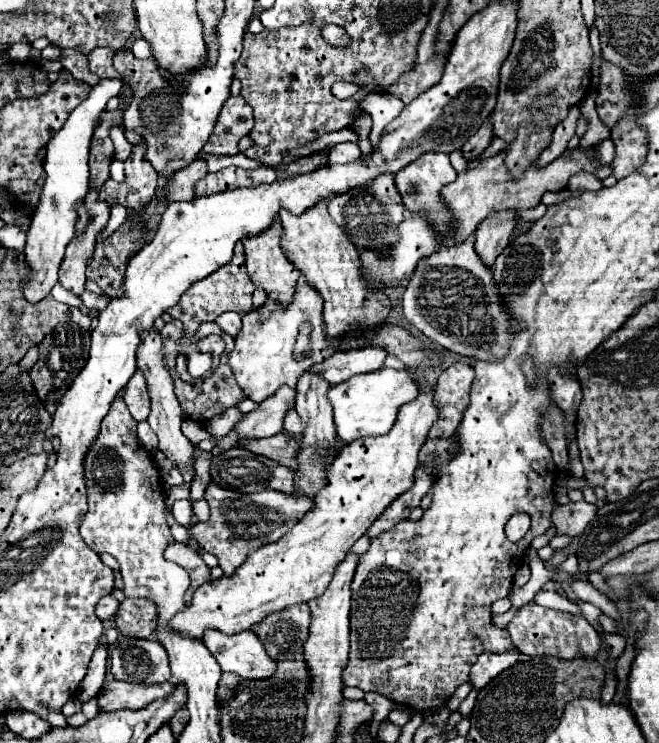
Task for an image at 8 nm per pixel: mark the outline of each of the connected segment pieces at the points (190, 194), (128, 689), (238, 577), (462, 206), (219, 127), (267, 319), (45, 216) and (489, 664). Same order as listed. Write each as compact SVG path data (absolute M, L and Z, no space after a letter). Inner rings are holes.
M195 159L189 167L175 173L167 183L167 201L187 201L195 197L195 183L203 179L207 165L201 159Z
M127 681L105 683L97 695L99 711L119 711L119 709L143 709L151 701L167 697L173 693L173 683L161 685L133 685Z
M425 385L421 387L419 397L401 407L399 417L387 435L357 439L339 451L337 459L331 463L327 487L315 497L313 511L279 541L251 551L235 575L223 575L221 579L213 579L199 587L191 605L183 607L183 611L171 619L171 627L199 641L209 629L233 635L249 631L275 611L323 595L335 567L345 559L353 543L367 533L393 499L413 485L413 473L419 465L417 453L437 417L433 393L429 393Z
M595 147L589 149L573 149L573 151L565 151L561 157L557 157L555 161L551 161L545 167L535 167L531 165L519 179L513 179L509 183L509 175L507 175L507 167L503 167L503 153L497 153L489 159L479 159L471 165L467 165L467 169L463 173L457 175L457 179L449 185L443 187L441 197L445 199L445 203L449 205L451 213L455 215L455 229L447 239L447 245L453 245L457 241L463 241L465 237L469 237L471 233L475 233L477 225L493 211L503 211L503 209L529 209L541 203L541 197L547 191L561 191L567 189L569 179L577 173L593 173L599 179L605 179L613 173L611 165L599 165L597 161L597 153Z
M229 97L219 113L209 141L203 153L215 155L237 155L239 139L249 135L253 129L253 109L241 97Z
M297 285L295 299L287 311L279 309L277 303L271 303L271 299L265 301L265 305L257 311L249 311L243 315L243 329L235 337L235 349L229 353L229 367L243 389L243 393L255 401L261 403L267 397L271 397L281 385L289 385L295 389L297 379L303 371L307 371L311 365L325 361L333 355L333 345L329 347L325 337L325 325L323 325L323 299L311 285ZM303 321L309 321L313 325L311 335L311 351L313 355L303 357L297 361L293 357L293 345L299 333L299 325Z
M103 79L99 85L91 87L89 97L69 115L67 123L61 131L55 133L55 137L47 143L47 155L45 155L45 173L47 181L41 193L41 203L37 205L37 211L31 217L31 227L27 233L27 247L25 247L25 263L29 267L29 277L23 287L23 295L29 303L39 303L41 299L51 295L53 285L57 283L57 271L61 267L67 243L75 237L75 203L83 201L89 187L89 143L97 125L99 115L103 113L107 101L111 97L117 97L123 89L123 83L119 79Z
M507 651L507 653L483 653L479 655L477 663L471 667L469 673L469 683L473 689L483 689L495 675L503 673L507 667L513 667L519 661L521 653L519 651Z

